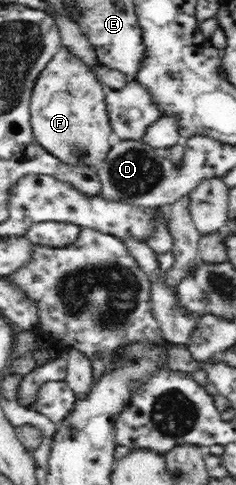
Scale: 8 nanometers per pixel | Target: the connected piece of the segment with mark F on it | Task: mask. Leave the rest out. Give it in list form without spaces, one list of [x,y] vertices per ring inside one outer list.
[[[66,47],[53,56],[45,66],[45,70],[39,72],[41,76],[35,80],[31,92],[29,110],[30,125],[34,139],[49,154],[57,157],[61,162],[71,166],[99,166],[105,160],[106,154],[112,147],[109,144],[109,118],[105,110],[105,95],[103,94],[102,83],[93,72],[76,55],[73,55]]]

